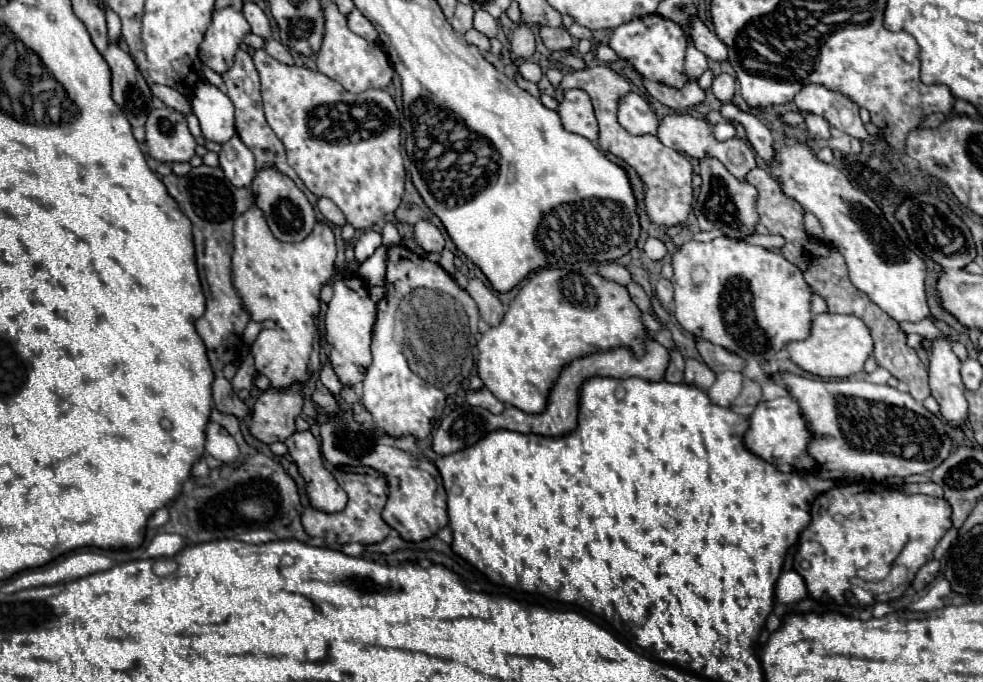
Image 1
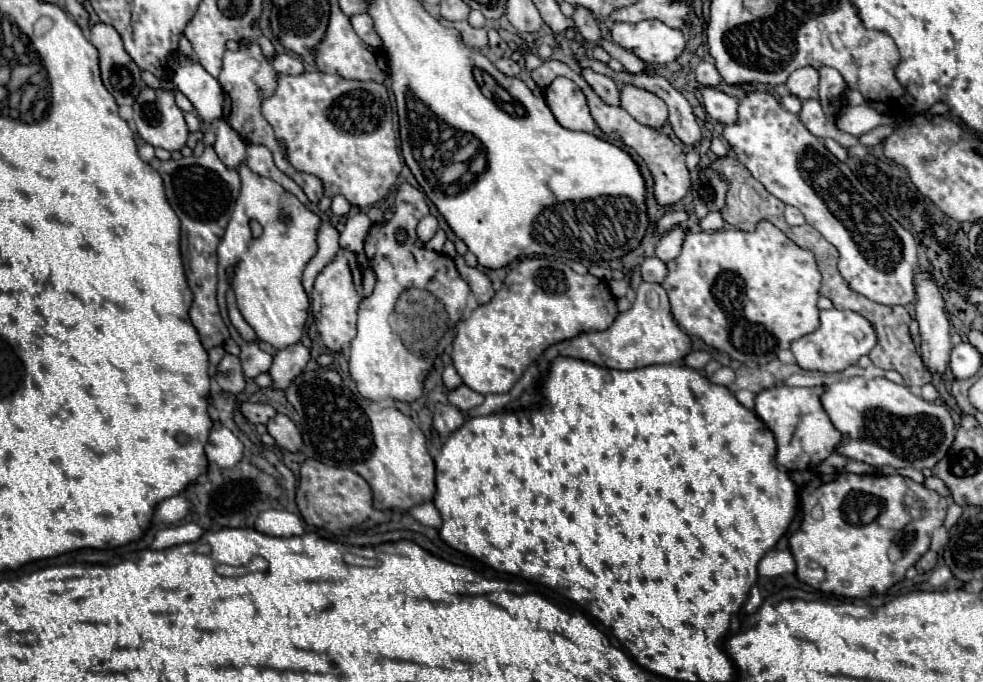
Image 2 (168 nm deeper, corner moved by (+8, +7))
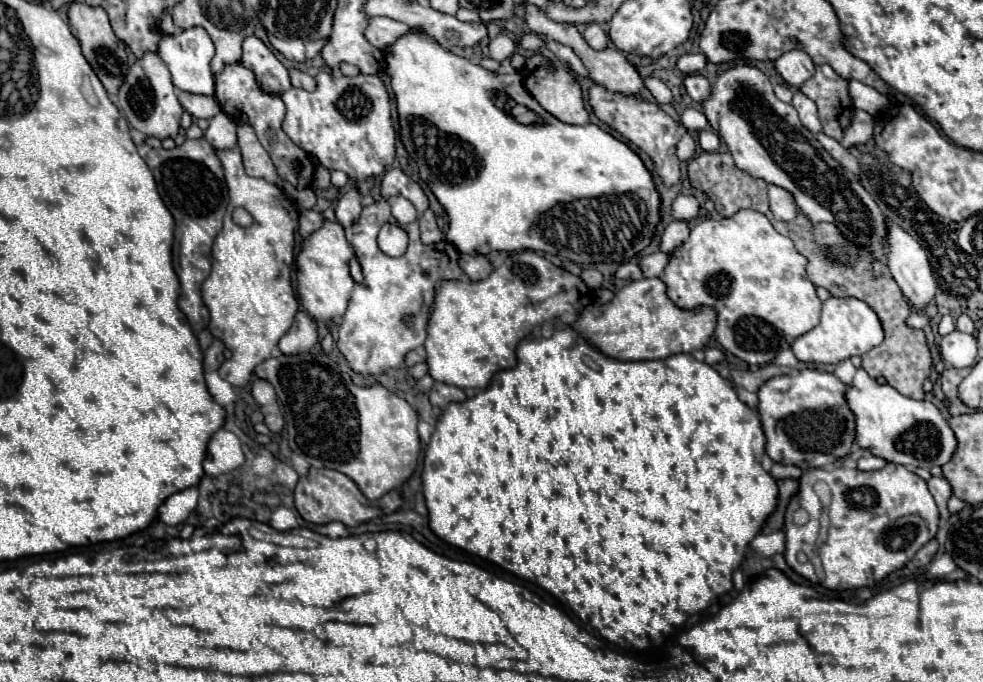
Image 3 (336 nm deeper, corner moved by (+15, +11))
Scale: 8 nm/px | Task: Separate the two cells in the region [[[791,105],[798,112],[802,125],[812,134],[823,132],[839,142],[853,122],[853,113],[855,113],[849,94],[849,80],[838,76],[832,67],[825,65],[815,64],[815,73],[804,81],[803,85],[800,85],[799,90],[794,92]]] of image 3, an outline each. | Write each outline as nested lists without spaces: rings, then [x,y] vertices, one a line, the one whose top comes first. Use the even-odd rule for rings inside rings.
[[[815,64],[815,73],[799,90],[816,103],[821,132],[841,142],[855,113],[849,80],[838,76],[830,66]]]
[[[797,90],[794,92],[791,105],[798,112],[798,117],[806,129],[809,129],[812,134],[821,132],[821,121],[818,116],[817,106],[812,99]]]

